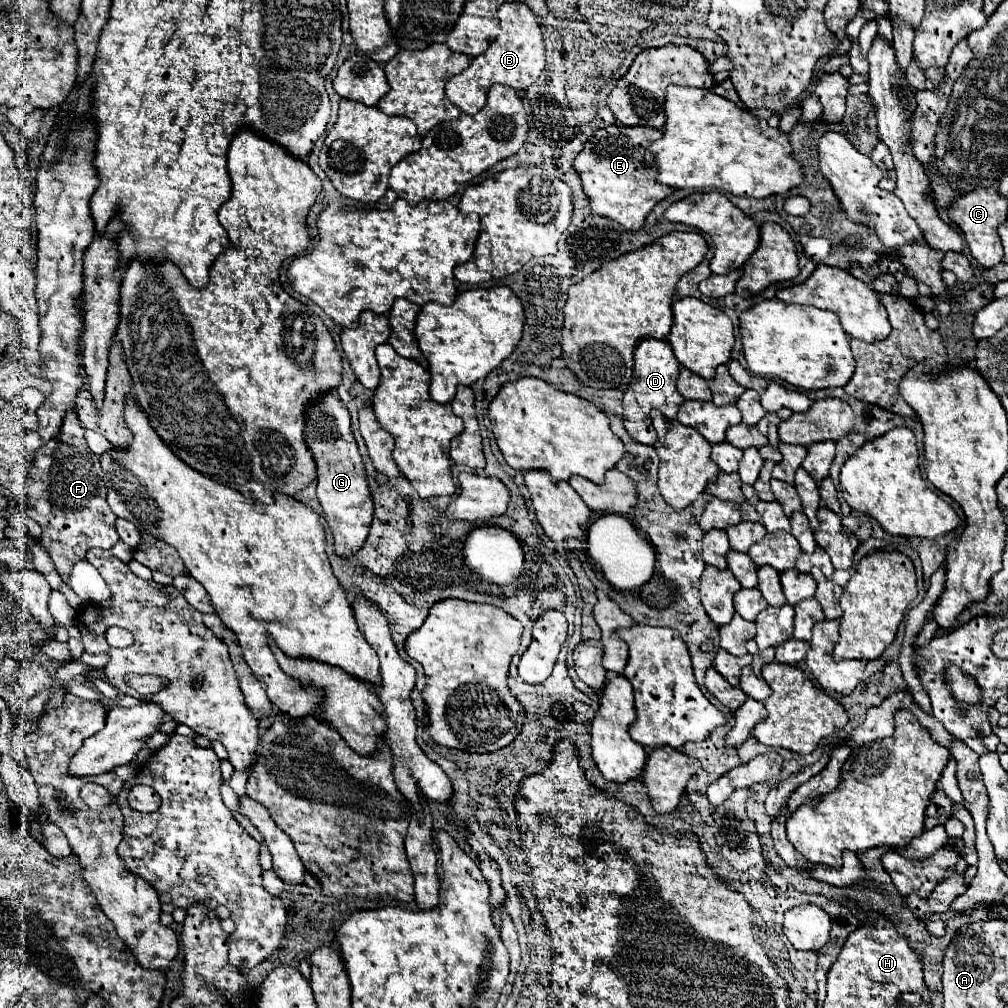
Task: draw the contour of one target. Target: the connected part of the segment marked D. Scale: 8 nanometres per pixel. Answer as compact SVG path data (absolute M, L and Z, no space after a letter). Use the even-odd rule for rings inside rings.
M644 339L634 351L634 377L624 393L624 427L628 435L644 445L656 443L656 431L652 427L650 411L658 409L664 413L664 417L676 417L678 407L682 405L684 397L676 389L680 363L672 353L672 345L668 341L660 339Z

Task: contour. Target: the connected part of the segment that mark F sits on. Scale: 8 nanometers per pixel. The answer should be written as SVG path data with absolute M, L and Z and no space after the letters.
M70 409L70 413L64 417L60 433L56 437L52 437L44 447L40 447L34 453L34 465L28 471L28 479L26 479L26 489L28 489L28 499L26 499L26 513L28 517L32 517L36 523L40 523L42 527L42 535L40 535L40 543L44 545L44 549L50 553L54 567L58 571L58 575L62 577L64 583L68 583L72 565L78 561L86 559L86 551L92 547L100 547L100 549L112 549L112 545L118 541L118 533L114 529L114 521L116 515L110 511L108 501L106 501L106 487L102 483L102 469L100 469L100 461L98 457L90 451L86 439L84 439L84 429L82 423L78 421L78 415L74 409Z

